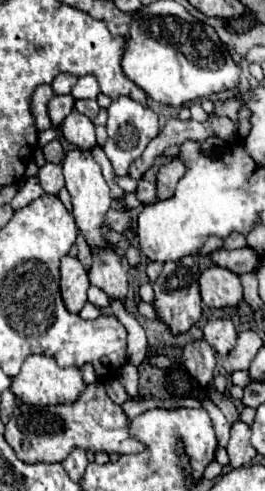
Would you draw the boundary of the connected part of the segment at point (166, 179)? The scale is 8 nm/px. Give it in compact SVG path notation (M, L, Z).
M171 160L169 164L161 166L157 172L157 198L159 200L171 198L175 192L175 186L183 174L185 174L185 166L179 160Z

